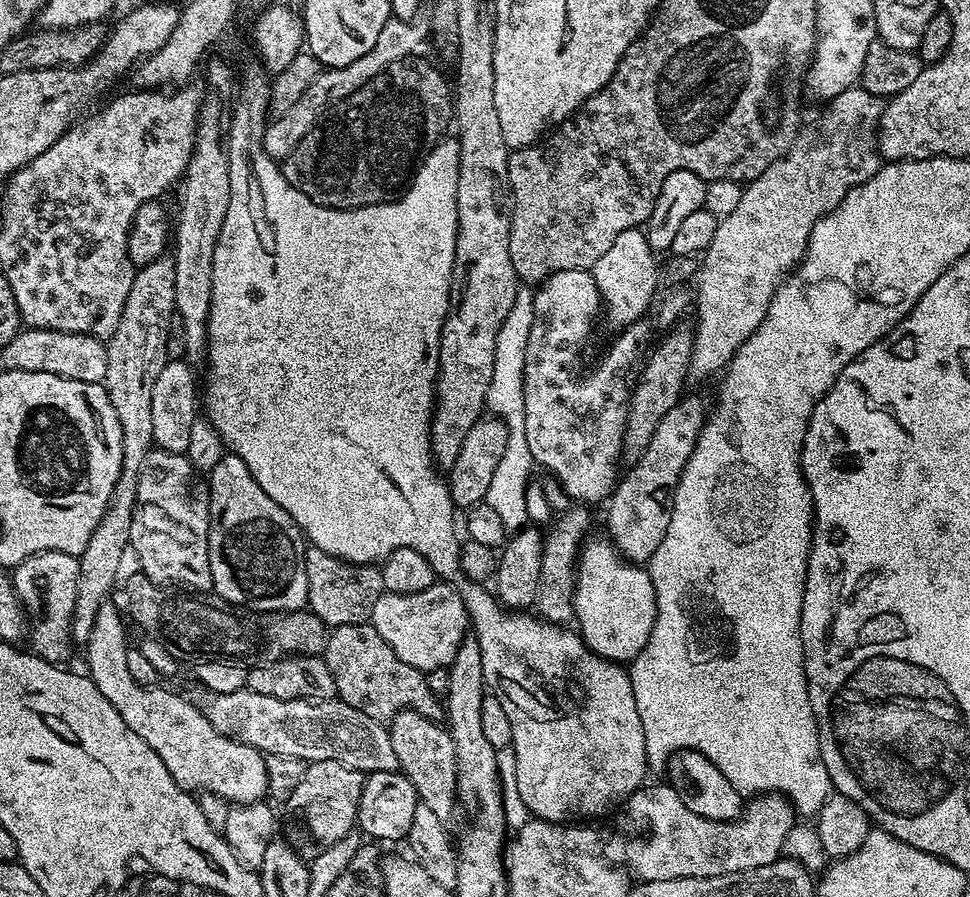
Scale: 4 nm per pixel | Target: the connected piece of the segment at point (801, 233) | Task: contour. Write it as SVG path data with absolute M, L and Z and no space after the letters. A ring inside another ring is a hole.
M857 86L855 88L848 88L842 94L838 94L835 98L833 98L833 100L827 101L825 108L828 109L826 109L825 112L822 113L821 116L818 117L817 120L809 126L809 128L808 125L801 127L800 133L796 135L796 141L792 143L792 149L789 150L787 154L782 157L781 160L776 160L775 162L773 162L773 164L771 164L770 167L768 167L766 171L763 172L760 177L758 177L758 179L751 181L751 183L749 183L747 187L744 188L744 193L742 194L742 202L738 202L738 206L731 214L726 214L725 216L723 216L723 218L720 220L718 230L714 230L714 242L710 242L710 246L706 249L705 252L702 253L702 263L699 265L698 268L698 281L700 280L700 285L698 285L696 288L697 296L694 296L694 308L696 304L696 320L694 319L694 346L692 347L692 353L690 354L690 364L688 366L688 374L693 381L695 379L704 380L707 378L707 376L714 375L715 372L716 375L723 373L724 369L727 368L729 362L732 361L733 354L735 354L736 351L738 351L742 346L742 342L746 342L746 338L750 338L750 334L754 334L754 330L758 330L758 326L762 322L762 318L766 318L766 310L770 310L770 302L774 298L774 294L778 290L778 286L780 285L780 283L782 283L784 277L789 275L789 273L791 273L793 269L795 269L796 265L799 264L801 258L804 256L804 252L808 248L808 239L810 238L810 234L814 230L814 226L816 225L816 223L826 214L830 214L832 211L834 211L834 209L836 209L842 202L842 198L846 198L846 194L848 193L848 191L850 191L851 188L853 188L854 186L858 186L862 182L866 182L867 180L869 180L869 178L871 178L871 176L876 173L876 171L880 169L882 157L880 154L880 149L878 147L878 125L880 123L880 115L884 113L884 104L882 103L881 97L875 96L872 93L868 93L866 89Z

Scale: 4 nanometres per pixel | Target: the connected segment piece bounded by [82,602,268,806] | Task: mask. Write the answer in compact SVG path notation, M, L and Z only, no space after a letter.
M112 602L101 605L94 618L94 630L90 630L88 643L82 648L88 659L86 672L92 677L94 686L98 686L110 706L122 714L122 722L162 758L162 766L170 770L170 778L174 778L185 792L218 794L218 798L227 800L232 806L263 801L268 796L265 753L214 730L199 707L183 700L178 693L167 692L163 686L151 688L134 682L126 666L130 647L128 632L124 629L126 620L117 608Z

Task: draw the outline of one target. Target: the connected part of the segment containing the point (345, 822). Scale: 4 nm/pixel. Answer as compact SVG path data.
M311 761L306 774L302 774L302 782L298 782L294 794L290 794L286 802L286 808L292 811L293 822L305 828L317 846L327 846L353 835L357 827L356 815L365 777L363 772L342 766L342 762Z

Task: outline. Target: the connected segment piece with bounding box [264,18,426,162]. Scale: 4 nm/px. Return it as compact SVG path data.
M393 18L386 22L386 26L382 26L382 34L378 34L374 46L370 46L370 50L366 50L366 54L362 54L362 58L350 62L350 66L321 69L314 82L311 82L302 96L298 98L298 102L295 102L286 114L282 114L281 117L275 118L269 123L264 132L266 154L270 154L277 162L283 161L284 157L290 154L290 150L294 150L294 146L298 146L298 142L302 142L302 138L306 138L306 134L310 134L312 127L320 123L330 107L340 103L362 86L366 86L366 82L378 78L378 74L382 74L382 70L386 70L386 66L394 66L394 62L415 57L419 53L416 51L419 50L420 43L424 40L424 32L426 36L425 25L423 28L420 22Z

